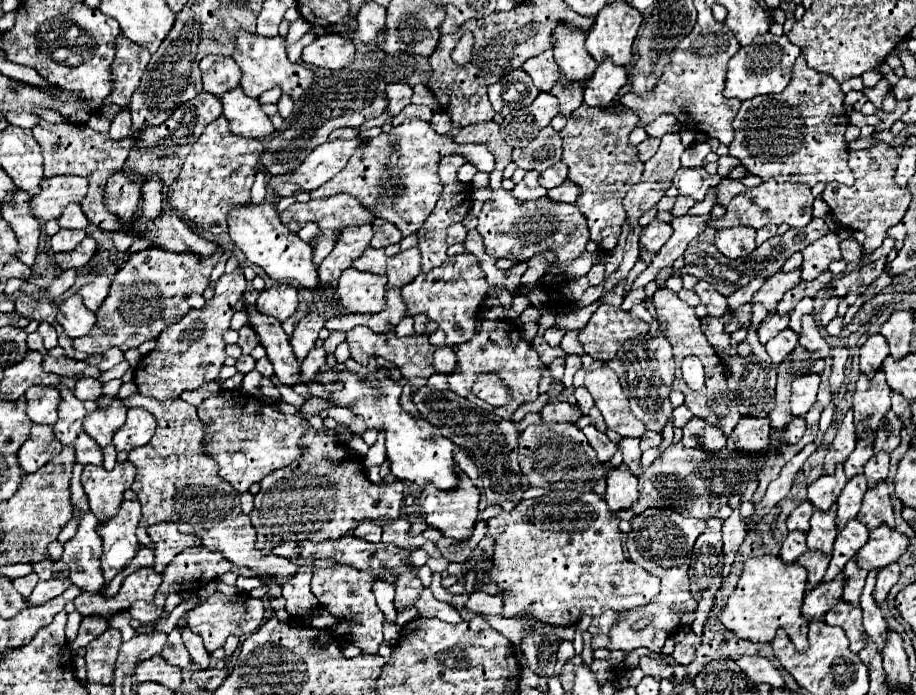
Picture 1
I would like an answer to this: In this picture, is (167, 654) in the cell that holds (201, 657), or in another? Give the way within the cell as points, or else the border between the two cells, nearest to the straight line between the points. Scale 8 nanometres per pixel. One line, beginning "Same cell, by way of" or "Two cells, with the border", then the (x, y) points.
Two cells, with the border (181, 628), (181, 637), (184, 641), (184, 644), (186, 645), (186, 648), (188, 649), (189, 655), (191, 656), (193, 666)

